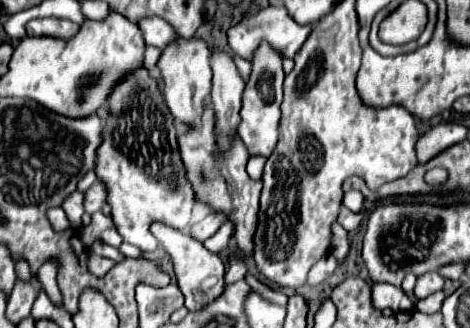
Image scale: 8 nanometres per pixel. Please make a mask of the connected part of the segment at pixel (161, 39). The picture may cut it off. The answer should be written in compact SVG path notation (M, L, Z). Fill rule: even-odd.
M144 18L138 22L146 44L158 46L158 48L166 48L168 44L178 40L178 34L174 32L174 28L170 24L166 24L160 18Z

